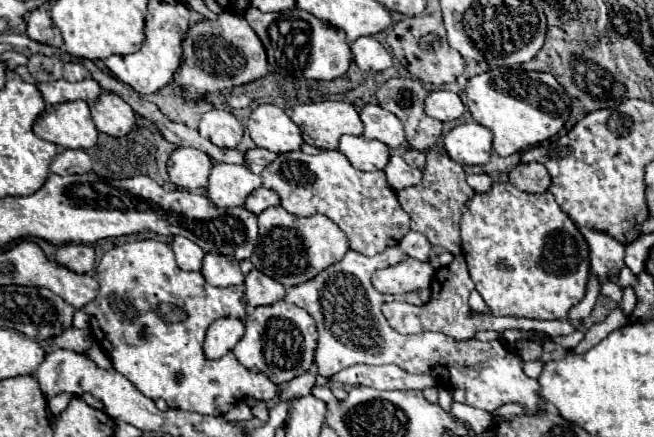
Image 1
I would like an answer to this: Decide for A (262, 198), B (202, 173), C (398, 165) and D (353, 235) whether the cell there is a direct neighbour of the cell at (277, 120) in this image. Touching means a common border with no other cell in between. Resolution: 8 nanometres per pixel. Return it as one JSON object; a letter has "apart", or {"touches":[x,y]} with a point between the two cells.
{"A":"apart","B":"apart","C":"apart","D":{"touches":[289,151]}}

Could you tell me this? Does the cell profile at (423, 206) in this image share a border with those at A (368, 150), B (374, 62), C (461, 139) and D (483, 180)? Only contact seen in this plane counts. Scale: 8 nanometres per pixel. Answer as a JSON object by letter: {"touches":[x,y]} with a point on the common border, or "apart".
{"A":"apart","B":"apart","C":{"touches":[453,160]},"D":{"touches":[469,184]}}

